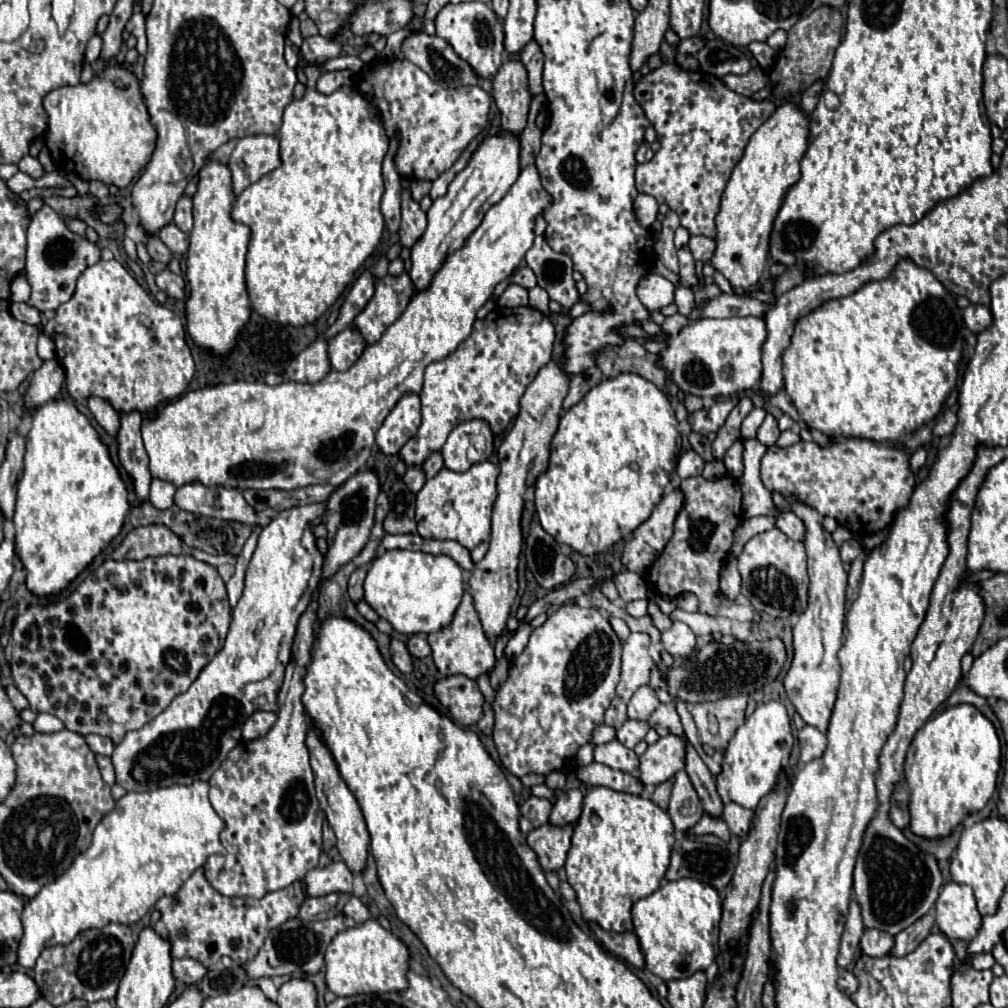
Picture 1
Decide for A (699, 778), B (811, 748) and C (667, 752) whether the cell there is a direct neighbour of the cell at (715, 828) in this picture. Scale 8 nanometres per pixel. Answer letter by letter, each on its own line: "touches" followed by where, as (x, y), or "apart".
A: touches (712, 816)
B: apart
C: apart

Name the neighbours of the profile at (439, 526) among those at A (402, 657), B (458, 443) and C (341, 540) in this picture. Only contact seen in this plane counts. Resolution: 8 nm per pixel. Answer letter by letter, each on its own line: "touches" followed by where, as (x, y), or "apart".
A: apart
B: touches (457, 472)
C: apart

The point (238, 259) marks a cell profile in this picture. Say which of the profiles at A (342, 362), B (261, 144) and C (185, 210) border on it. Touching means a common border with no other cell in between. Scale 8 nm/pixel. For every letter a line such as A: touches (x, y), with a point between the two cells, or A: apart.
A: apart
B: touches (231, 180)
C: touches (192, 215)

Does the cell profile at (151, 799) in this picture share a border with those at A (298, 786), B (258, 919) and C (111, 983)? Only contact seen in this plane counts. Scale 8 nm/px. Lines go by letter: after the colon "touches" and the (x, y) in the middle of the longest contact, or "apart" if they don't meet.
A: touches (223, 827)
B: touches (178, 888)
C: touches (75, 937)

